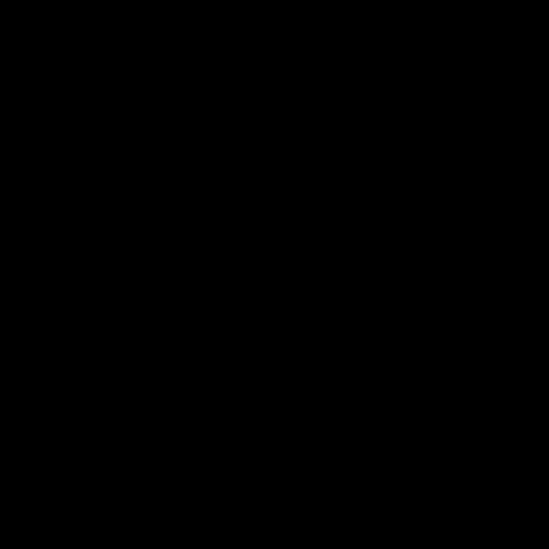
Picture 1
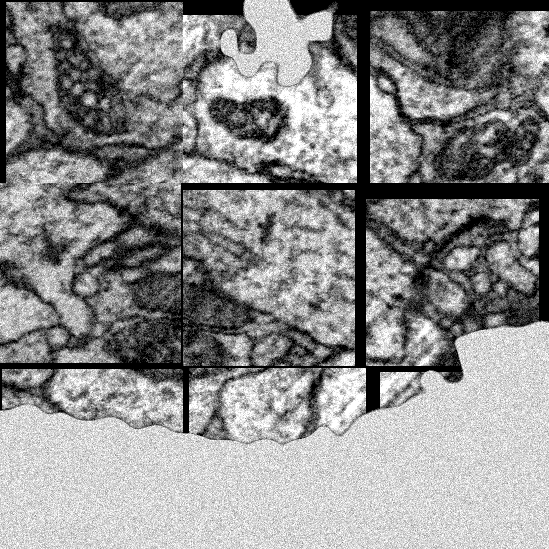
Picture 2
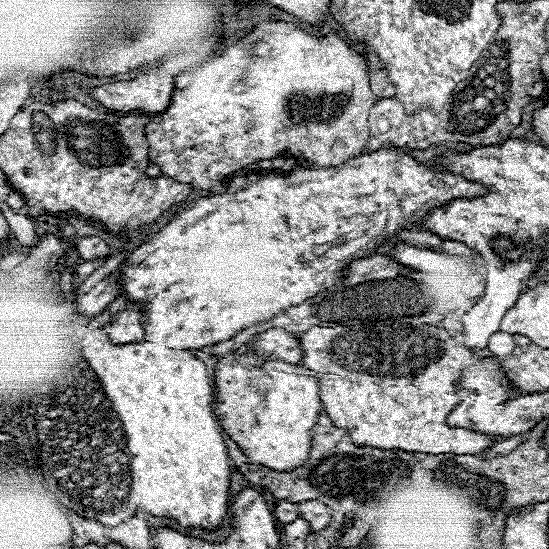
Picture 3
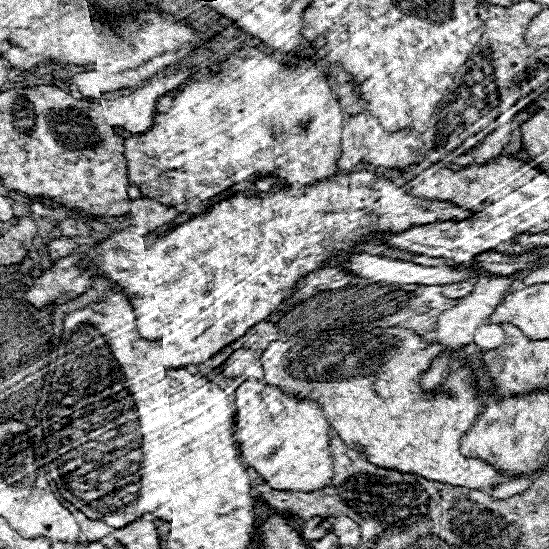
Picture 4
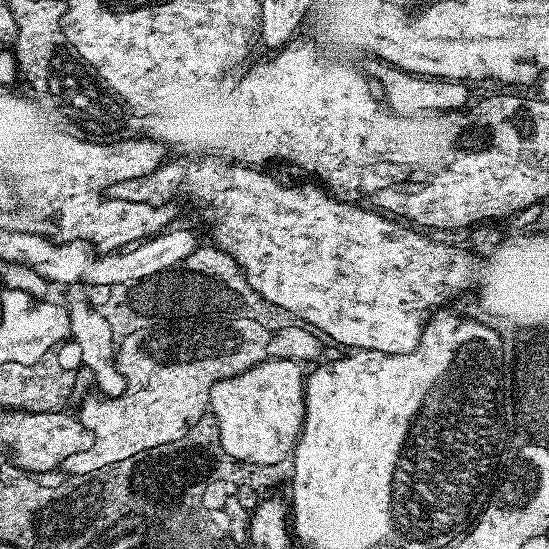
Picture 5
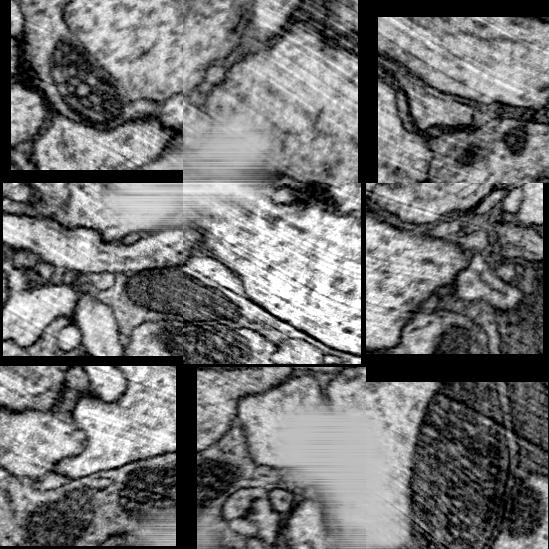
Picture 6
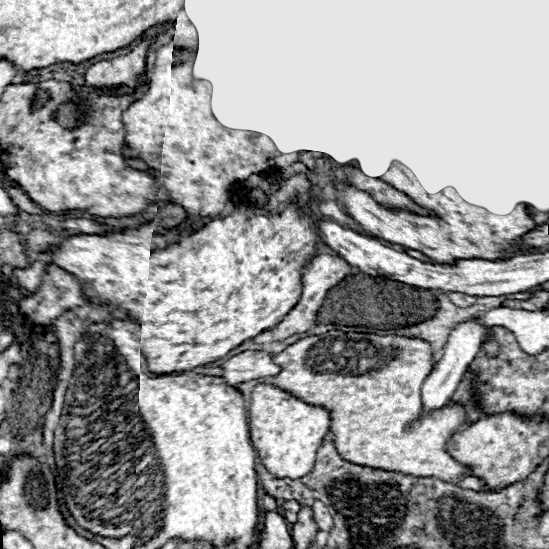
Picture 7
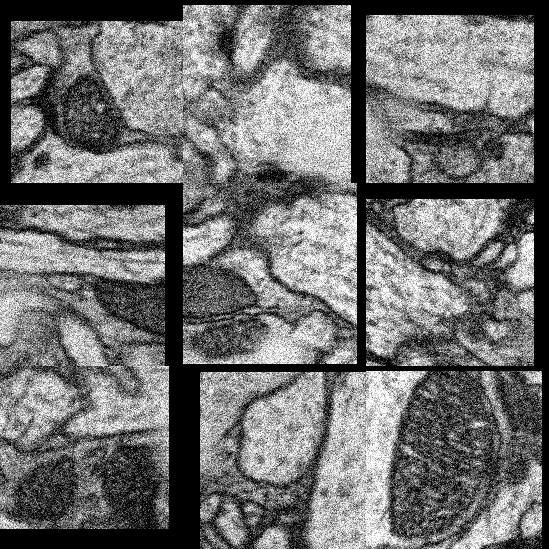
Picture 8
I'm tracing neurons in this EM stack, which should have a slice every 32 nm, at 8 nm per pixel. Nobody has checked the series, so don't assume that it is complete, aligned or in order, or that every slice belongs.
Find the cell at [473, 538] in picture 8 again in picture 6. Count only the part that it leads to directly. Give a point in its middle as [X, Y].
[541, 521]

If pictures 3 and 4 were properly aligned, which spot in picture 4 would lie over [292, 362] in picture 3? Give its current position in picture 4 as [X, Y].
[261, 379]

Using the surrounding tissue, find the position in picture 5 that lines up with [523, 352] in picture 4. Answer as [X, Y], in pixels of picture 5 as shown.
[37, 376]

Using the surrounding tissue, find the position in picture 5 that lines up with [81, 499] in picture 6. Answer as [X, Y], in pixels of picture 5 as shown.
[92, 492]

